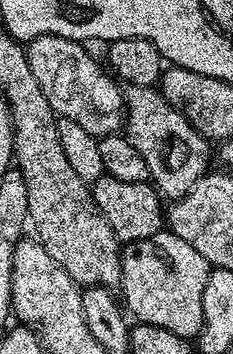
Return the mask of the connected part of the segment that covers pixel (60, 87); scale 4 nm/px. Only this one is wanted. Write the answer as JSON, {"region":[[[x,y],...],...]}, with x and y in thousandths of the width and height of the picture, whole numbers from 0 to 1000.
{"region":[[[163,102],[112,127],[124,198],[142,198],[176,254],[193,254],[193,277],[210,277],[240,331],[330,345],[330,356],[429,390],[489,384],[536,350],[528,263],[464,195],[425,192],[421,175],[356,136],[369,133],[330,113]]]}

